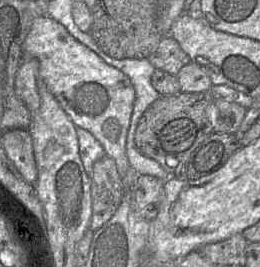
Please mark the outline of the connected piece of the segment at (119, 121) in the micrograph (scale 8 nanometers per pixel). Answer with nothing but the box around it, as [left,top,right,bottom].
[21,16,135,191]

